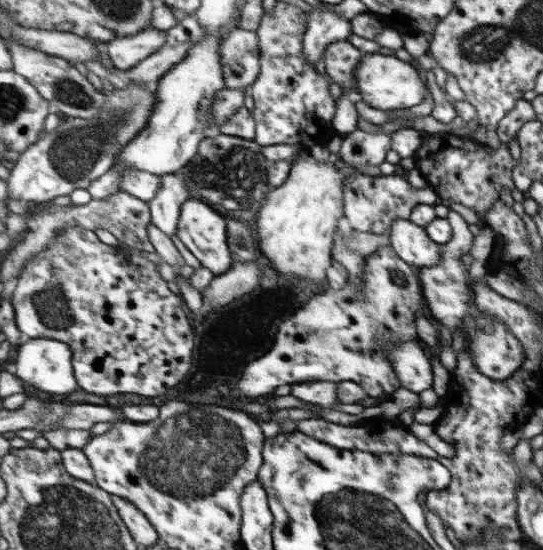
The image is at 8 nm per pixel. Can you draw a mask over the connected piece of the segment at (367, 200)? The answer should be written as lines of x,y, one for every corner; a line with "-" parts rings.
343,158
337,161
337,168
345,173
345,222
354,230
388,234
390,237
392,224
398,218
410,220
417,205
435,205
440,202
440,195
434,188
412,187
401,171
390,176
372,176
347,164

